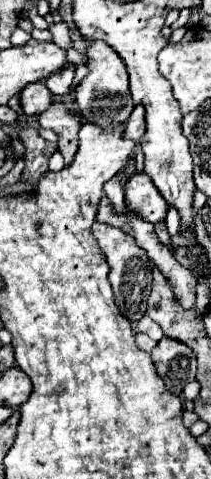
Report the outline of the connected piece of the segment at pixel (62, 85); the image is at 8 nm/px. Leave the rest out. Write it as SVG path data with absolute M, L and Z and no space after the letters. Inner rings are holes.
M65 67L65 69L57 71L55 75L47 77L45 85L47 85L47 89L49 89L53 95L57 95L57 97L67 95L67 93L69 93L69 89L71 89L73 75L75 75L75 73L73 73L73 69L71 69L71 67Z

